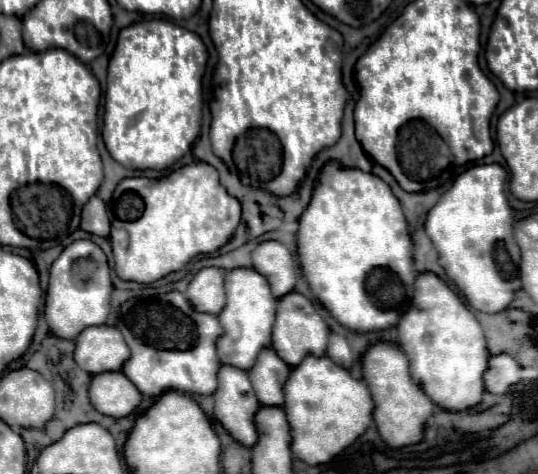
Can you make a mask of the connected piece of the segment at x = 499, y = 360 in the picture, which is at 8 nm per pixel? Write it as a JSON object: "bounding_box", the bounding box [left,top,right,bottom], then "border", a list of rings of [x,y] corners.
{"bounding_box":[483,353,519,395],"border":[[[499,353],[489,359],[489,367],[483,373],[485,389],[493,395],[503,395],[511,385],[515,385],[519,377],[519,363],[509,353]]]}

